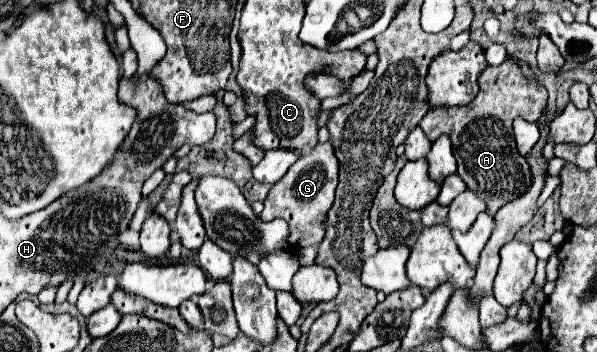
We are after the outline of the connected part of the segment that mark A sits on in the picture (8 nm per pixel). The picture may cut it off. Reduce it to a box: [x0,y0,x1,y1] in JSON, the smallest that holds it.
[419,58,547,214]

